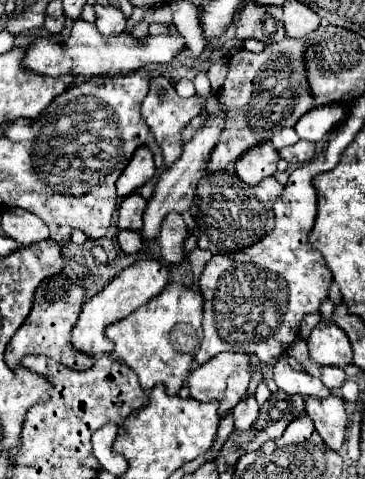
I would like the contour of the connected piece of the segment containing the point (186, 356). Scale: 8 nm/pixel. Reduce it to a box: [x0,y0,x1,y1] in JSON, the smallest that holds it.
[105,283,203,395]

